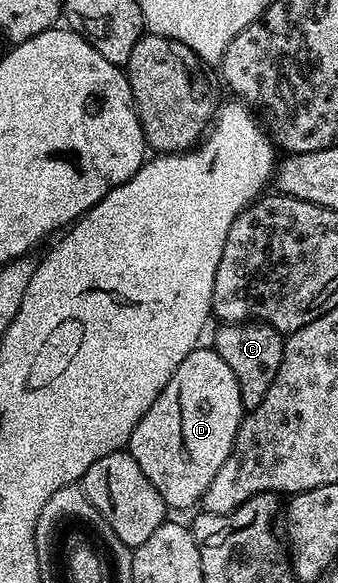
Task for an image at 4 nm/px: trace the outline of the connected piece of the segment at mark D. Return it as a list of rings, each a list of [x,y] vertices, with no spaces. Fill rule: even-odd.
[[[199,345],[192,353],[188,353],[188,357],[184,357],[184,361],[180,361],[176,373],[172,373],[172,381],[160,389],[148,413],[140,417],[136,429],[132,429],[128,450],[136,465],[144,469],[144,477],[156,485],[156,493],[160,493],[167,508],[190,507],[193,503],[195,506],[201,504],[202,498],[206,496],[208,485],[212,485],[212,477],[220,473],[220,465],[228,461],[243,418],[244,408],[240,385],[236,385],[236,373],[228,369],[220,353],[209,346]]]

